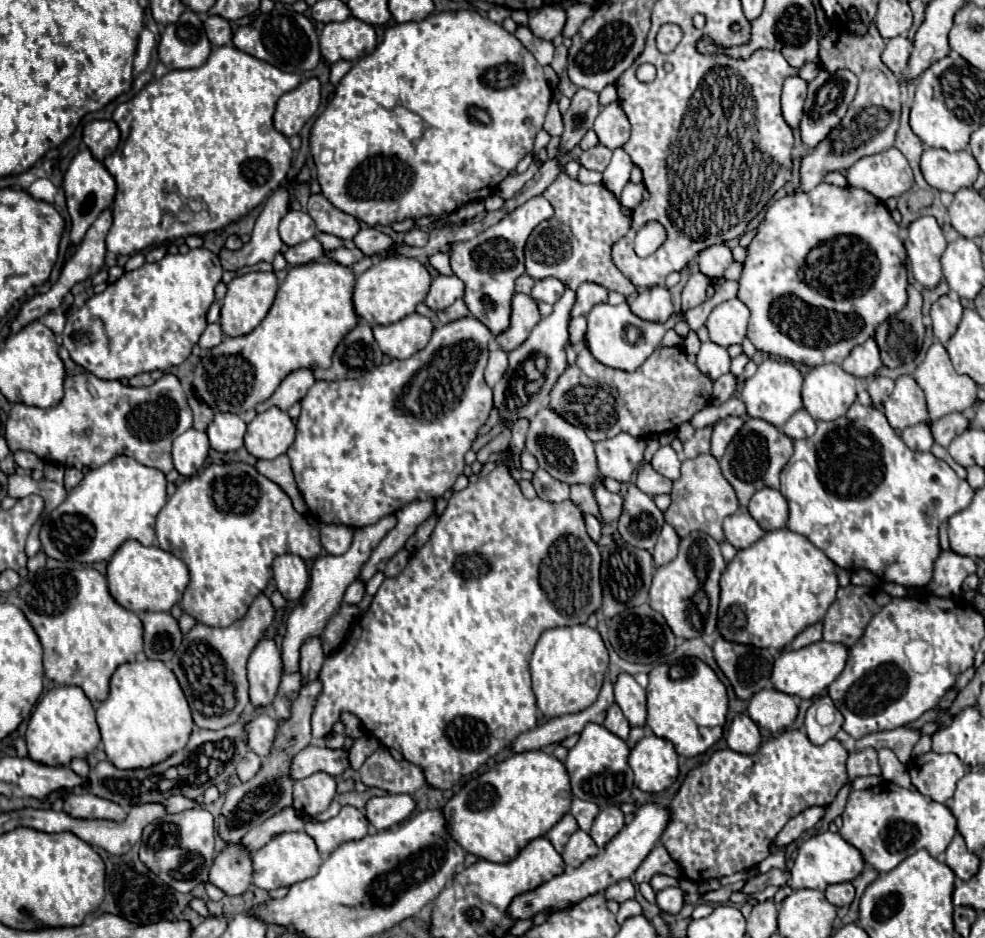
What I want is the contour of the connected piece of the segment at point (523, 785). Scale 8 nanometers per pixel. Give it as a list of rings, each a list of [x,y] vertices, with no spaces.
[[[524,751],[466,783],[442,813],[450,835],[464,851],[492,863],[508,863],[532,839],[544,837],[570,811],[570,803],[570,777],[564,763],[544,751]]]

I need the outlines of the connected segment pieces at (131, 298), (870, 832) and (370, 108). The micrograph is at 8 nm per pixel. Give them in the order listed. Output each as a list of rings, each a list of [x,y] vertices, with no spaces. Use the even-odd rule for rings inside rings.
[[[198,247],[186,255],[164,255],[158,263],[144,263],[142,267],[124,273],[118,281],[110,283],[102,293],[88,299],[78,311],[66,317],[62,345],[72,361],[94,373],[100,379],[130,379],[146,371],[166,371],[178,367],[190,357],[192,347],[198,343],[206,329],[206,313],[214,303],[214,287],[220,283],[222,265],[218,255]]]
[[[888,781],[866,791],[852,789],[842,819],[842,837],[862,851],[866,865],[880,873],[894,869],[918,849],[926,849],[932,857],[938,857],[946,851],[948,843],[956,835],[956,819],[946,805],[930,801],[918,791],[910,791]]]
[[[460,9],[454,13],[446,11],[446,13],[430,15],[418,23],[398,23],[386,29],[384,39],[374,49],[374,53],[364,55],[352,65],[352,69],[336,85],[332,101],[324,107],[324,111],[314,121],[310,129],[310,155],[314,165],[318,167],[316,179],[322,187],[322,195],[336,209],[342,209],[344,213],[350,213],[352,217],[368,225],[392,225],[394,221],[452,213],[470,201],[490,197],[496,191],[496,187],[504,181],[504,177],[510,175],[516,169],[516,165],[532,151],[534,139],[544,125],[544,117],[550,101],[552,101],[552,89],[536,57],[504,27],[500,27],[498,23],[492,23],[488,17],[480,15],[478,11],[468,11],[468,9]]]

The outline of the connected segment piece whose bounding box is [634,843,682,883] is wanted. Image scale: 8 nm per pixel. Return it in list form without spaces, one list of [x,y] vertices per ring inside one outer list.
[[[660,843],[650,851],[650,855],[636,869],[634,881],[636,883],[648,883],[650,877],[654,877],[656,873],[670,873],[670,877],[680,877],[682,875],[682,867],[668,855],[666,847],[660,845]]]

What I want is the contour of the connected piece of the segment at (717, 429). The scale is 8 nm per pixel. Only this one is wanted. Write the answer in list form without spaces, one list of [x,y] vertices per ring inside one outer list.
[[[726,417],[722,421],[718,421],[712,427],[712,439],[710,439],[710,455],[720,459],[726,445],[732,441],[734,433],[742,427],[742,419],[740,417]]]

